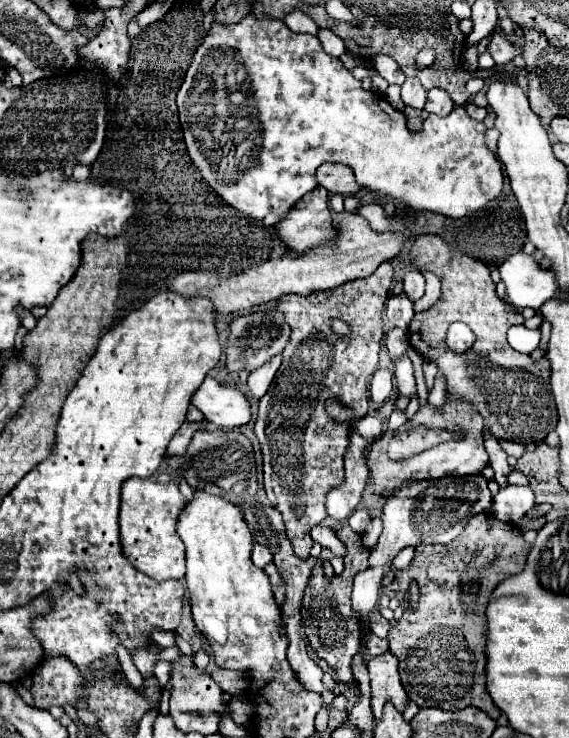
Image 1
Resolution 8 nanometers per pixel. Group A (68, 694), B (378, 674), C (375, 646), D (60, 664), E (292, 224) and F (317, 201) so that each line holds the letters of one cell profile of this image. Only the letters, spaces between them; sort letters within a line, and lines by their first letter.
A D
B
C
E F

